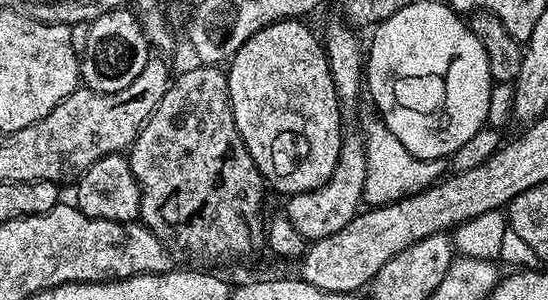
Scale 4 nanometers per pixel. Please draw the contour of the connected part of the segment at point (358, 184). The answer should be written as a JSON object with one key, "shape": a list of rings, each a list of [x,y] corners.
{"shape":[[[347,135],[343,139],[336,170],[324,186],[311,192],[301,192],[285,201],[284,215],[292,222],[292,226],[296,226],[303,241],[323,240],[336,234],[336,230],[344,230],[344,226],[348,226],[348,222],[352,222],[352,218],[360,211],[366,177],[366,146],[357,135],[354,136]]]}

